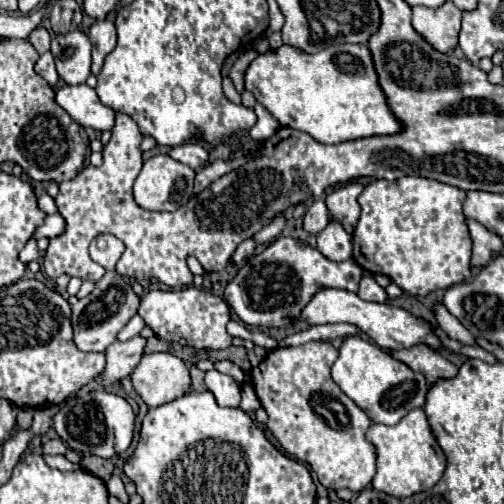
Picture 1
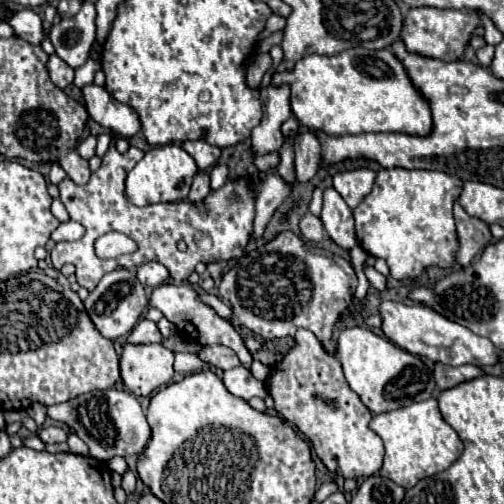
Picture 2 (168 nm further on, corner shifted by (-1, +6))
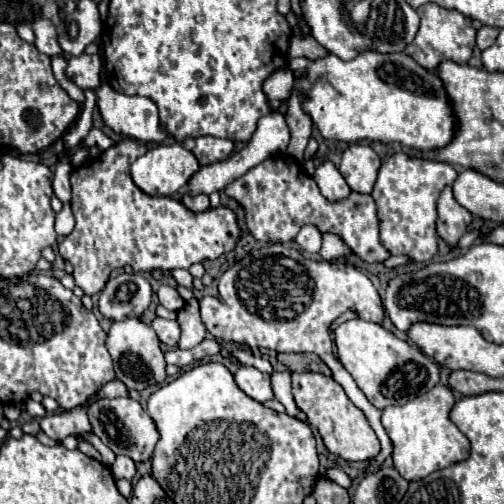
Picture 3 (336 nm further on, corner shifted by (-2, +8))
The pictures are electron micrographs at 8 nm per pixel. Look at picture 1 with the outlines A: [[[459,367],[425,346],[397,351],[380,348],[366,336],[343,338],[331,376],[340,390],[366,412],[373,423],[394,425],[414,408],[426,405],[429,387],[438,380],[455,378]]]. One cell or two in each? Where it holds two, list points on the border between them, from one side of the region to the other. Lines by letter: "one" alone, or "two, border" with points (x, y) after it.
A: two, border (391, 352), (393, 357), (419, 371), (429, 386)

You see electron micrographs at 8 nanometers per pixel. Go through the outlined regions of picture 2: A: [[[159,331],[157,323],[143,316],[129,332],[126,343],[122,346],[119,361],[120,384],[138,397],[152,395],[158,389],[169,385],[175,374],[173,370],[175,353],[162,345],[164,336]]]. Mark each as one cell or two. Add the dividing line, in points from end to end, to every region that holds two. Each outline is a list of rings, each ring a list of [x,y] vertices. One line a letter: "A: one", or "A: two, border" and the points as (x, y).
A: two, border (126, 343), (144, 343), (161, 343)

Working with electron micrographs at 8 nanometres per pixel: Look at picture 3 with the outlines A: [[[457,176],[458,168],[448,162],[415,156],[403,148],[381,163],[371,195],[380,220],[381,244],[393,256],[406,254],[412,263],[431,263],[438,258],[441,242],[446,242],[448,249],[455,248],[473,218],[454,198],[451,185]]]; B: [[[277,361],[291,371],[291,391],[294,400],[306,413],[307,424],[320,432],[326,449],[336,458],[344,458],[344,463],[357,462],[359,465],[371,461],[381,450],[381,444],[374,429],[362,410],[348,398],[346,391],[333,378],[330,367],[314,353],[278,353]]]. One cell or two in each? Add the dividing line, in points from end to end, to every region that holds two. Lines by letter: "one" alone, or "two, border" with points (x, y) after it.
A: two, border (450, 185), (448, 184), (440, 192), (435, 202), (435, 229), (440, 242)
B: two, border (291, 373), (296, 371), (315, 371), (332, 377)

